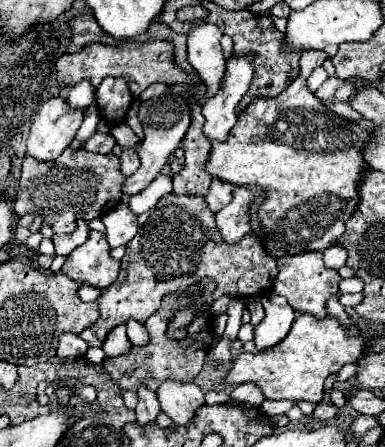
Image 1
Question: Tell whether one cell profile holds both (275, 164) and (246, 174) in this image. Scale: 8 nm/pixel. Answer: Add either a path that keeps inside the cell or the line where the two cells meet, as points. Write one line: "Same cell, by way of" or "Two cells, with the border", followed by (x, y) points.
Same cell, by way of (260, 169)

